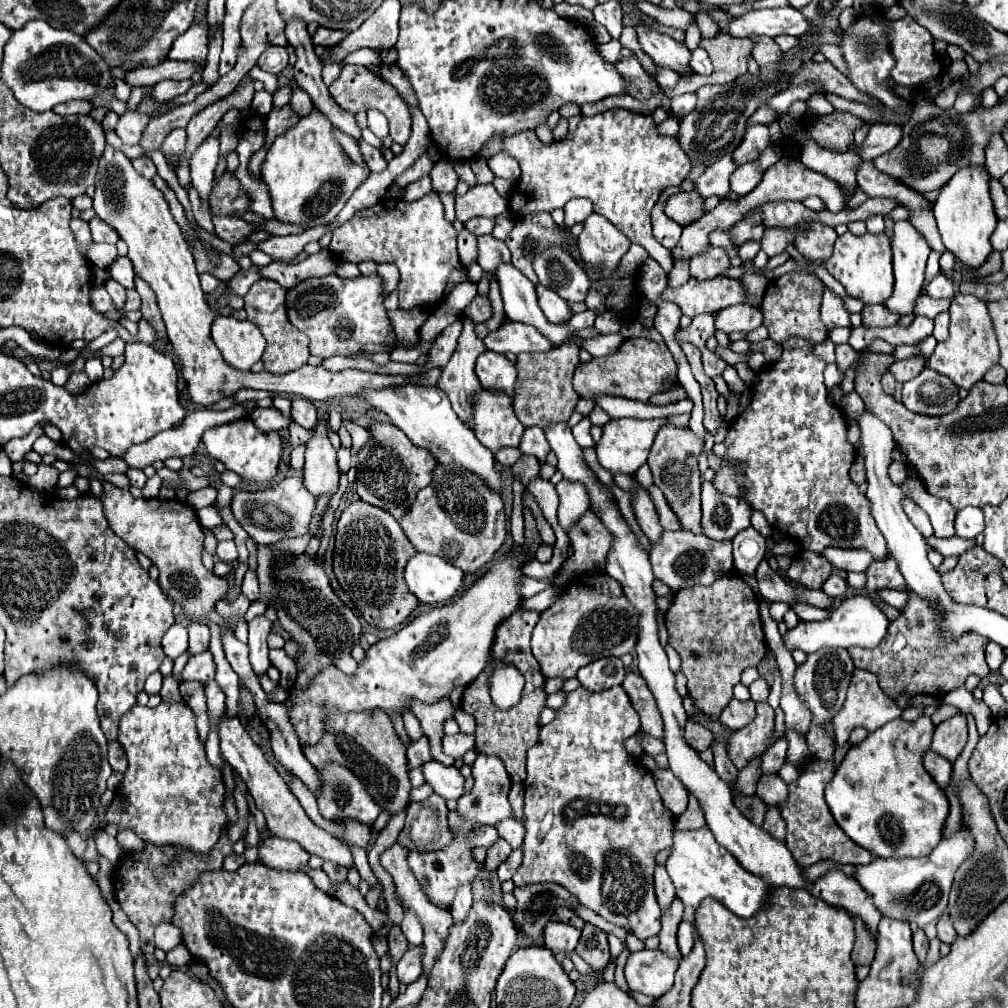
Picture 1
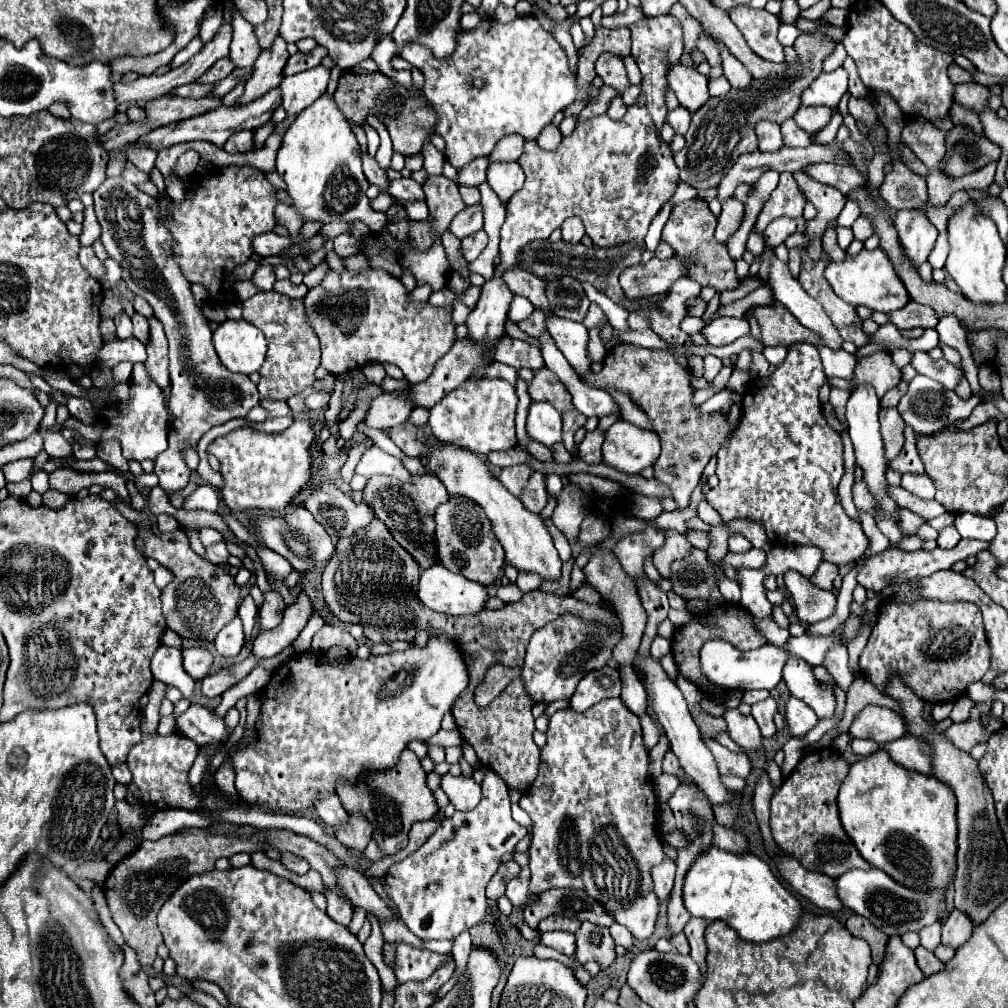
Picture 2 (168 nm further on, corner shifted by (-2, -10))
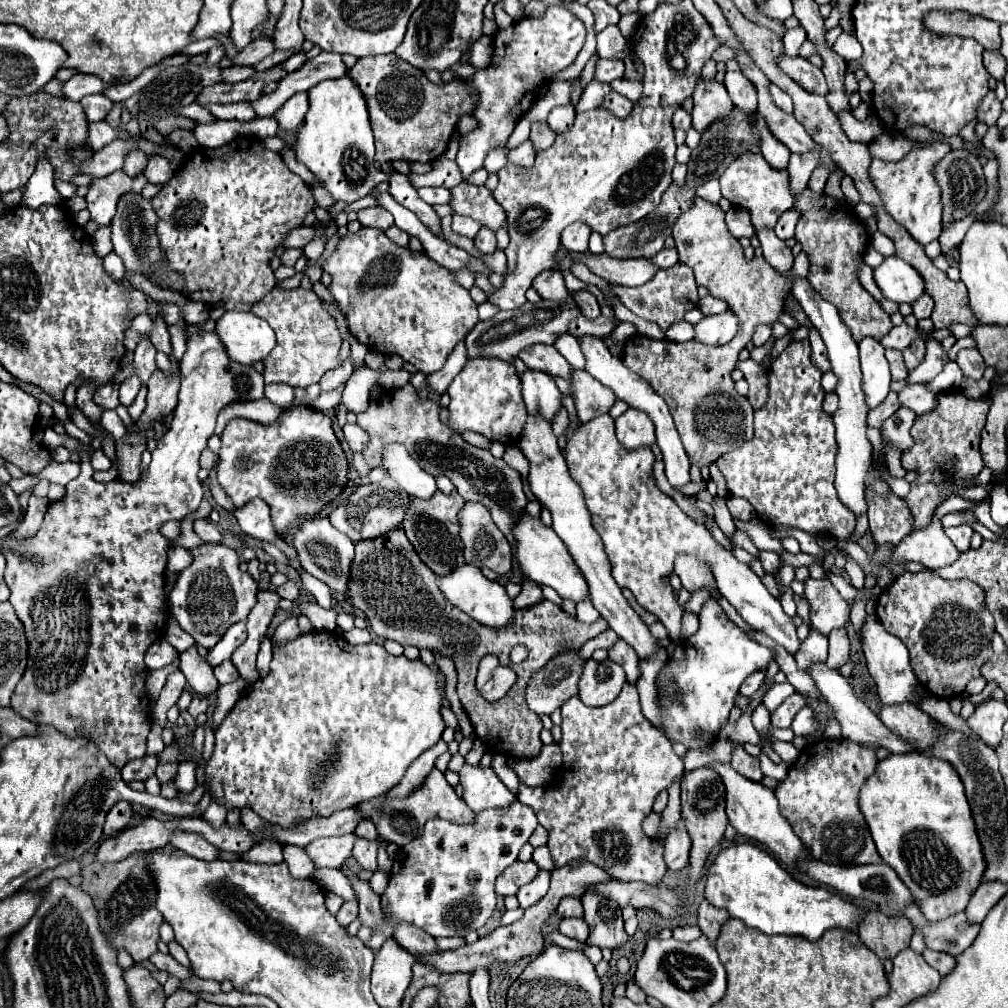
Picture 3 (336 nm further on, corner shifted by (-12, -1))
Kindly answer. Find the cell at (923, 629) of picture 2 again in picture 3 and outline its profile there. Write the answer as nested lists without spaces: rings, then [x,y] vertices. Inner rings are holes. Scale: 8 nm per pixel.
[[[936,571],[902,573],[880,593],[876,615],[884,629],[908,647],[914,675],[938,699],[962,695],[966,683],[980,677],[980,667],[992,655],[994,617],[984,605],[982,587],[966,579],[948,581]]]

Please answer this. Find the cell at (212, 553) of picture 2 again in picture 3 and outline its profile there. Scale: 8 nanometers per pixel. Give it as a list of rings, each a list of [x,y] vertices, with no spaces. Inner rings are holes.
[[[198,519],[194,521],[194,531],[200,539],[204,539],[206,543],[220,543],[222,541],[222,533],[208,521],[208,519]]]

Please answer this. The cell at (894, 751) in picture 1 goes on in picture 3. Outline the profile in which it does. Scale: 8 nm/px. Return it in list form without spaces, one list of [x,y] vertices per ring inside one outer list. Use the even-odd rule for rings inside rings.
[[[900,753],[886,757],[876,765],[874,775],[862,785],[860,809],[868,819],[866,823],[870,827],[880,857],[898,873],[902,883],[910,889],[916,905],[926,919],[938,921],[966,909],[970,897],[982,883],[986,861],[970,805],[964,795],[964,785],[950,763],[922,753]]]

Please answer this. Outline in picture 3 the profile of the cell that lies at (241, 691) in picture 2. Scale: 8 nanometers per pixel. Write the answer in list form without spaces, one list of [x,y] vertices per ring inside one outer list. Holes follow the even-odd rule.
[[[296,615],[288,617],[274,633],[272,637],[272,643],[278,645],[278,643],[288,643],[288,639],[294,639],[300,635],[300,627],[298,627],[298,621],[296,621]]]

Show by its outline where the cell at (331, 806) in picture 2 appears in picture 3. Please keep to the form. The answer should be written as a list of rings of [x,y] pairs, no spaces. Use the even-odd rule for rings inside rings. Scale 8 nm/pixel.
[[[362,819],[362,823],[358,825],[356,835],[358,835],[358,837],[362,837],[362,839],[368,839],[368,841],[374,841],[374,839],[378,837],[376,827],[374,827],[374,823],[372,823],[370,819]]]

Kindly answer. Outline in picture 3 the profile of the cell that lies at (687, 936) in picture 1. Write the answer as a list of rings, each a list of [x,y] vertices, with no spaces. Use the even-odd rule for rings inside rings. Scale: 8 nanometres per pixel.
[[[676,927],[674,929],[674,939],[678,941],[694,941],[702,935],[702,931],[698,927]]]

